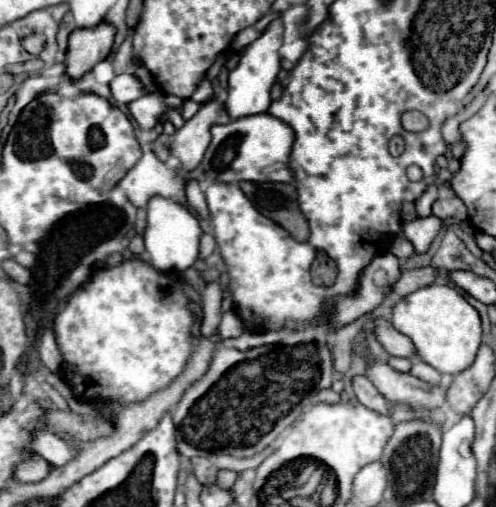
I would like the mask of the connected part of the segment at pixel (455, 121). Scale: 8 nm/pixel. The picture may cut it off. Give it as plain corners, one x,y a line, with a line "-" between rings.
448,118
444,124
442,124
442,138
448,142
448,144
454,144
454,142
460,142
460,132
458,132
458,124
462,122
464,118

